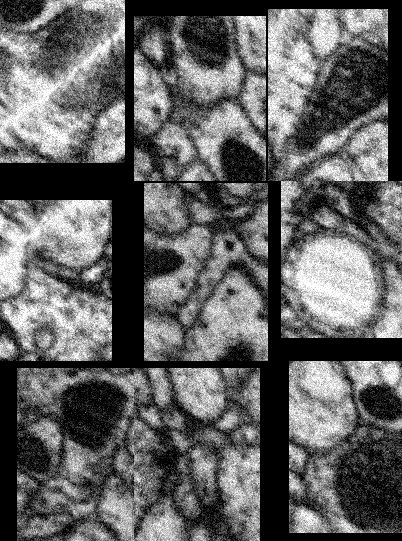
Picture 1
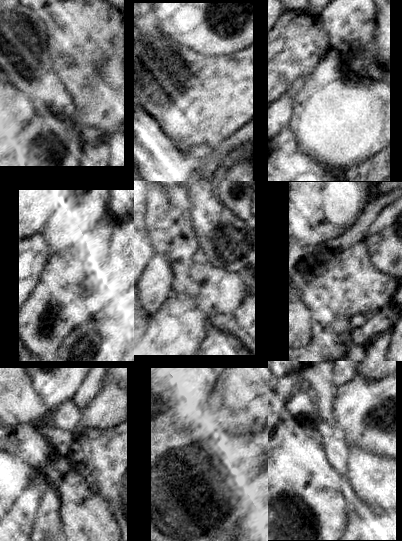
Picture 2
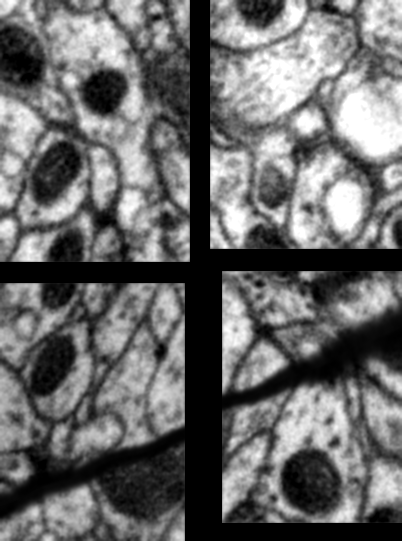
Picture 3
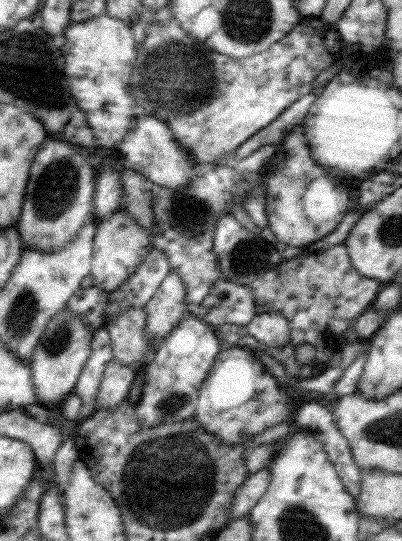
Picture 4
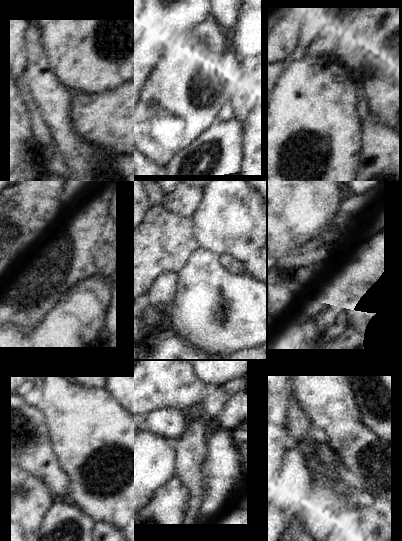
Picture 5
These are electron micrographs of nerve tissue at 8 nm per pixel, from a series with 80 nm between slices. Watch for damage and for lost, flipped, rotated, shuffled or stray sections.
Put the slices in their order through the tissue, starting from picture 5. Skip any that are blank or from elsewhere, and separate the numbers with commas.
5, 3, 2, 4, 1

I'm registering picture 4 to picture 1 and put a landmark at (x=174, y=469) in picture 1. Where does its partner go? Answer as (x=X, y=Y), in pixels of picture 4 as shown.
(x=78, y=456)

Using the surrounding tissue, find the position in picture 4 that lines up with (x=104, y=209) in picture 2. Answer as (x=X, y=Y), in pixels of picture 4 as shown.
(x=91, y=206)

